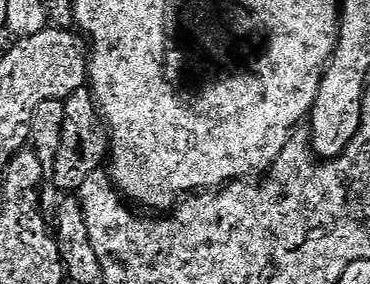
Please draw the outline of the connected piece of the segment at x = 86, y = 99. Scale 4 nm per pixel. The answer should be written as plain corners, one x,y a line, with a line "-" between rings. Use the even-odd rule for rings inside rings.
87,88
74,91
64,98
63,103
66,115
62,119
62,144
58,147
50,181
61,191
79,191
82,183
86,183
86,178
94,175
94,171
109,160
110,134
95,100
90,99

